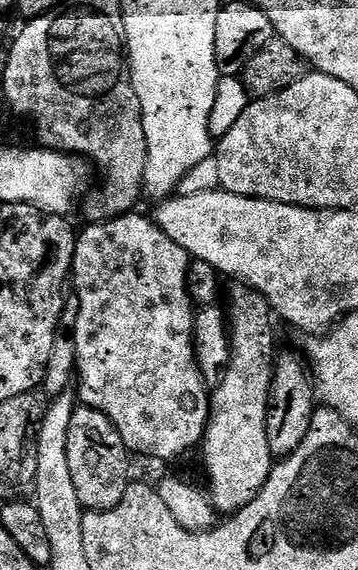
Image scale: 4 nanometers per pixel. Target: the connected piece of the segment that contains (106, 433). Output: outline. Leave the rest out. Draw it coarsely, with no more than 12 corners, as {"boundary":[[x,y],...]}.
{"boundary":[[75,407],[67,458],[83,509],[106,512],[132,456],[99,408]]}

